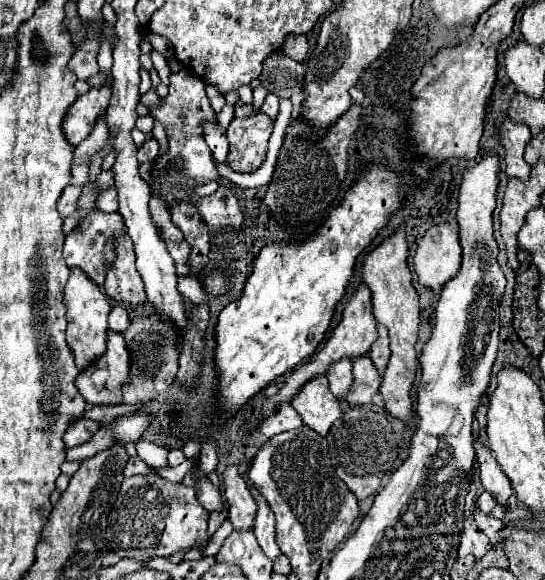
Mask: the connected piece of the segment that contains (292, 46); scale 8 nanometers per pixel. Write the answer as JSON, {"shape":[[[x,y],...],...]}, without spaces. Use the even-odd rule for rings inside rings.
{"shape":[[[300,35],[300,37],[288,37],[288,41],[284,41],[282,51],[284,51],[288,57],[292,57],[292,59],[302,61],[302,55],[306,55],[306,51],[308,51],[306,37],[304,37],[304,35]]]}

